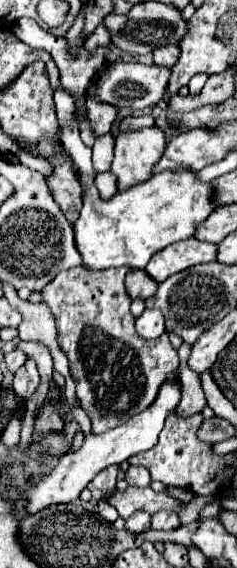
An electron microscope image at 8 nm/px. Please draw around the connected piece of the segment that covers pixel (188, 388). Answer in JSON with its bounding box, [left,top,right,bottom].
[176,343,206,417]

